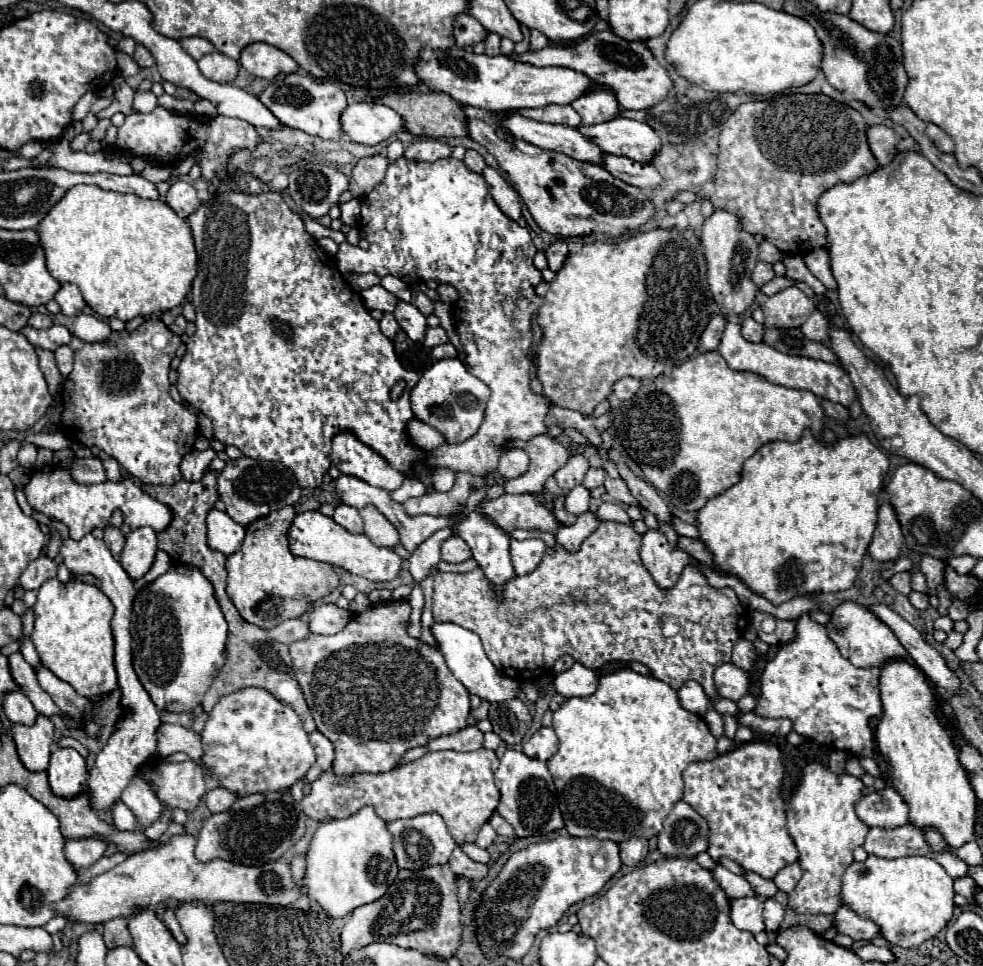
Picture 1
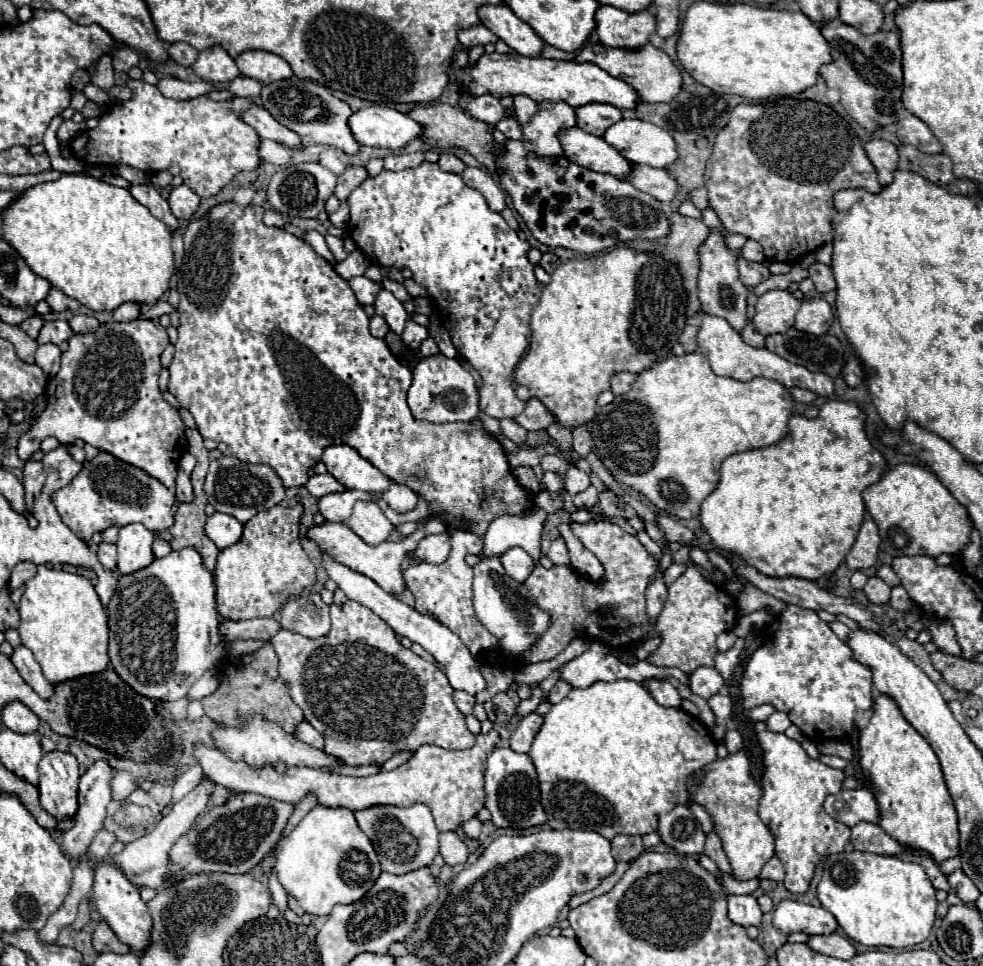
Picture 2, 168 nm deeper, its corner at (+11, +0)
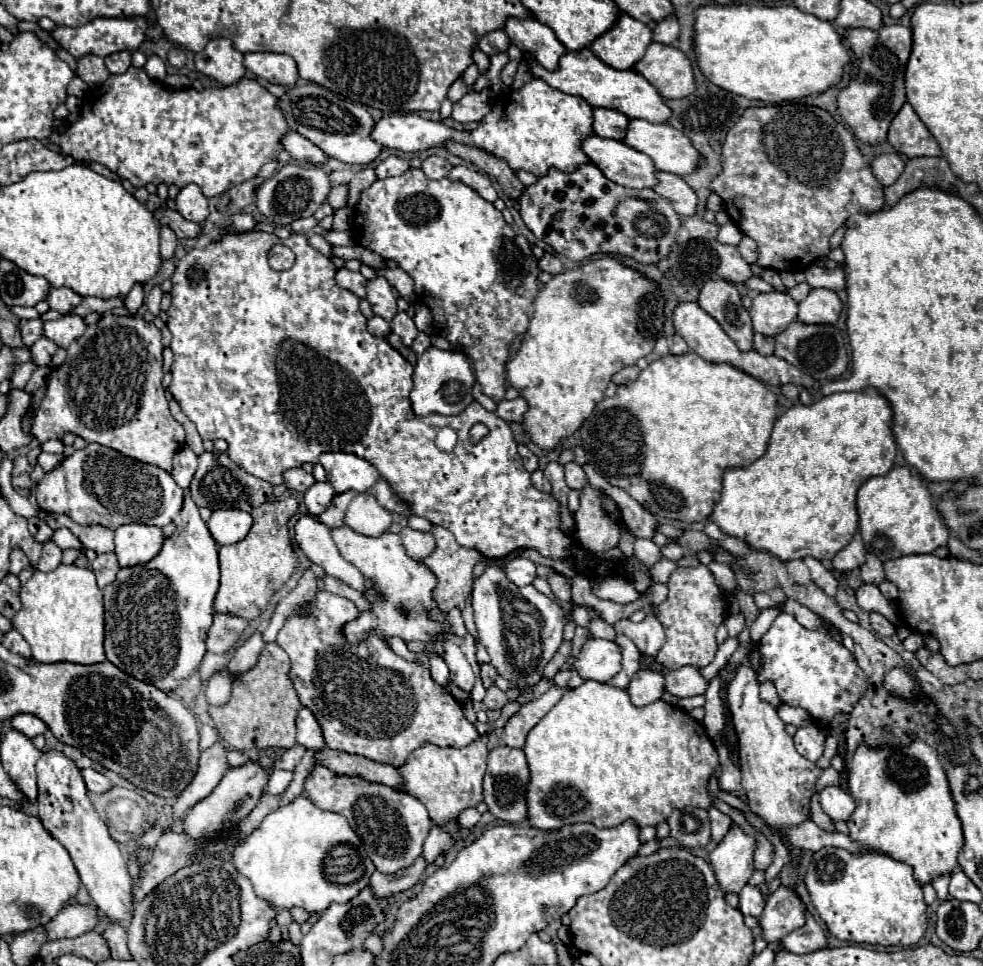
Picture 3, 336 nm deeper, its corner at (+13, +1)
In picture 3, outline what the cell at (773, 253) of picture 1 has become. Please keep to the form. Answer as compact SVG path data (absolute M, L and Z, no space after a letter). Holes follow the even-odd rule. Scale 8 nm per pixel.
M743 236L743 240L739 242L737 248L739 248L739 252L741 252L741 256L743 256L743 260L747 264L755 264L755 260L757 260L757 244L749 236Z

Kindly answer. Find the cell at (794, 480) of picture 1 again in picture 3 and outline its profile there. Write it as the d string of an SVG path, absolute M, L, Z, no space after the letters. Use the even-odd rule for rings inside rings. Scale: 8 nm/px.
M875 388L859 392L835 392L813 404L791 406L777 418L767 450L745 468L723 474L723 494L715 504L711 520L729 536L745 540L755 550L765 550L779 560L813 556L831 560L857 532L855 496L867 478L883 476L893 468L897 444L893 436L893 410Z

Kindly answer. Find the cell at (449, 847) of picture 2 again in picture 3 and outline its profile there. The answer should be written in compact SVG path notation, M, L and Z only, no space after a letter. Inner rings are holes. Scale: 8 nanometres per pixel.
M433 826L427 840L425 840L425 846L423 846L423 858L427 864L433 864L433 860L441 854L441 852L447 852L451 846L453 846L453 838L443 832L439 826Z

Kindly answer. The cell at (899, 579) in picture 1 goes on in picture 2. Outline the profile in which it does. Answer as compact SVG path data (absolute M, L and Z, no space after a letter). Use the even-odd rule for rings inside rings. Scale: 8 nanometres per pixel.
M869 577L869 581L867 581L867 585L863 587L863 591L865 591L867 599L869 599L871 603L875 603L875 605L887 603L889 597L891 597L891 587L889 587L883 579L879 579L879 577Z

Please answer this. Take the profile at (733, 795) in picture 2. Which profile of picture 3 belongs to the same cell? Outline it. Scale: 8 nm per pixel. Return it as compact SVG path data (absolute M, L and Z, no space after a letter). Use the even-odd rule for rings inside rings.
M737 824L729 830L725 840L721 840L711 852L709 864L717 876L717 882L725 894L739 894L753 874L753 838L745 836Z

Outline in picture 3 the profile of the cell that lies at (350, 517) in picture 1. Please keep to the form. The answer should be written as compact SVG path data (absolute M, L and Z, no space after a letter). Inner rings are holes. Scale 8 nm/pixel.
M315 482L303 494L303 502L305 502L309 514L319 516L331 504L333 496L335 496L335 492L333 492L333 486L329 482Z

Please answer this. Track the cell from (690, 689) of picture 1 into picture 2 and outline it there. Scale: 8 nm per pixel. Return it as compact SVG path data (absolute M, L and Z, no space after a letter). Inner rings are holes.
M649 679L645 681L645 687L649 689L649 693L653 695L653 699L663 705L663 707L681 707L681 695L677 691L677 687L673 687L667 681L657 681L657 679Z

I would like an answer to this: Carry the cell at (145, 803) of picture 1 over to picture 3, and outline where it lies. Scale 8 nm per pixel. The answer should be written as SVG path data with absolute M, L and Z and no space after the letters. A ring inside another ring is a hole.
M85 768L81 774L83 774L85 784L87 784L87 790L91 794L103 794L103 792L107 792L111 788L109 778L105 778L101 772L97 772L93 768Z

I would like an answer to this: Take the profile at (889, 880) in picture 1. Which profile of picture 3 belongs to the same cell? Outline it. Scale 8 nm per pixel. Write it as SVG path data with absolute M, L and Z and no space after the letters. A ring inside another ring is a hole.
M821 848L805 874L815 912L825 922L831 936L857 944L911 946L927 930L927 904L921 886L913 878L913 868L885 854L851 854L843 848Z

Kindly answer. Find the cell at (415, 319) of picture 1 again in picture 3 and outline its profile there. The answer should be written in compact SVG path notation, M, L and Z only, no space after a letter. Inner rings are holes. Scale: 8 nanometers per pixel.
M377 276L373 280L367 280L365 288L367 288L367 300L369 300L373 312L389 322L397 314L395 296L391 292L389 282L383 276Z

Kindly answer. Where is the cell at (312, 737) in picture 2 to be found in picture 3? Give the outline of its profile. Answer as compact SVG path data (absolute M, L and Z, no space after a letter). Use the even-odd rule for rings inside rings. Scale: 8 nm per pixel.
M301 708L297 714L297 744L313 750L323 750L323 732L309 708Z

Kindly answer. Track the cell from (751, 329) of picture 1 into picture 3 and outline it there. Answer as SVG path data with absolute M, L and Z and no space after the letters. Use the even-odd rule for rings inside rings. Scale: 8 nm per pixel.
M755 334L755 350L763 356L771 356L773 350L775 350L775 340L761 336L761 334Z

